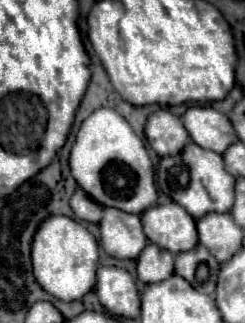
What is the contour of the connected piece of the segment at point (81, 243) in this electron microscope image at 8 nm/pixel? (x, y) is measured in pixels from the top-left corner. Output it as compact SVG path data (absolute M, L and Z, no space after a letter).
M48 216L32 236L32 272L38 284L62 302L80 300L96 284L98 242L76 220L68 216Z

